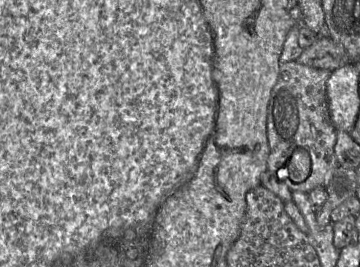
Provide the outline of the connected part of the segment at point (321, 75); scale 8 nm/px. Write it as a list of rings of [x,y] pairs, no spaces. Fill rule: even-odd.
[[[296,61],[280,64],[277,82],[267,105],[266,133],[269,146],[267,170],[283,181],[291,192],[308,194],[315,188],[324,188],[338,167],[334,153],[336,129],[329,116],[326,83],[332,71],[317,69]],[[297,148],[305,149],[311,160],[307,179],[294,183],[288,178],[287,162]]]

